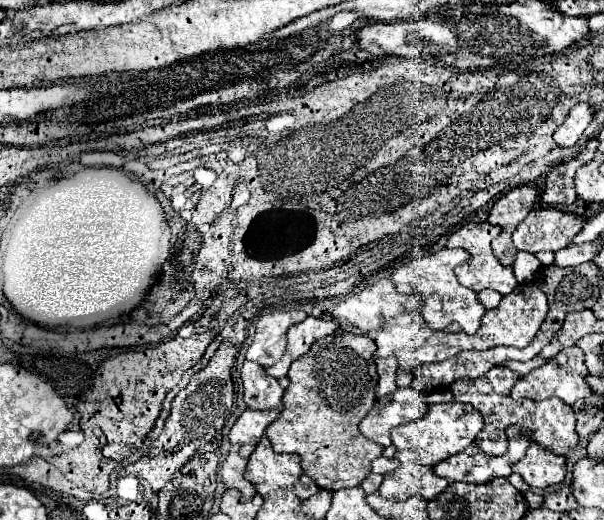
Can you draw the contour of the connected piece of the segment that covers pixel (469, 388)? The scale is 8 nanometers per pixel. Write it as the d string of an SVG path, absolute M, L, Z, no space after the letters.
M493 367L487 375L483 375L479 379L455 381L451 385L455 399L461 401L461 403L471 403L481 413L481 417L485 421L485 427L479 433L479 439L475 439L475 443L485 453L496 456L505 455L508 450L505 431L511 425L519 425L519 427L523 427L531 433L535 443L547 447L555 455L567 455L579 443L579 437L575 433L575 413L573 413L573 409L567 403L563 403L561 399L545 399L545 401L521 399L521 401L513 401L509 397L509 393L511 393L511 387L517 379L519 377L513 371L507 371L505 367Z

